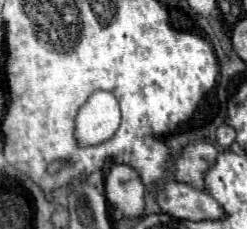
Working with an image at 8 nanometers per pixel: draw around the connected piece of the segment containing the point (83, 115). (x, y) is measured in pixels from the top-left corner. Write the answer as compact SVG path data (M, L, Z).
M94 92L76 116L74 138L80 148L110 140L120 126L120 106L110 92Z

